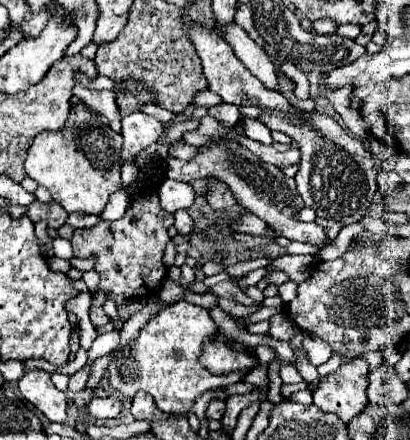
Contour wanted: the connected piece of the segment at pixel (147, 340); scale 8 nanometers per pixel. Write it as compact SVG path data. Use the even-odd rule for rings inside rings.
M184 300L170 304L140 330L140 336L134 344L114 352L114 358L108 364L110 386L124 396L134 396L138 390L144 390L154 396L156 406L162 412L186 414L192 408L194 400L206 390L236 384L250 372L240 370L230 374L212 374L210 370L200 366L198 358L204 350L204 344L214 338L216 330L218 328L206 308Z

